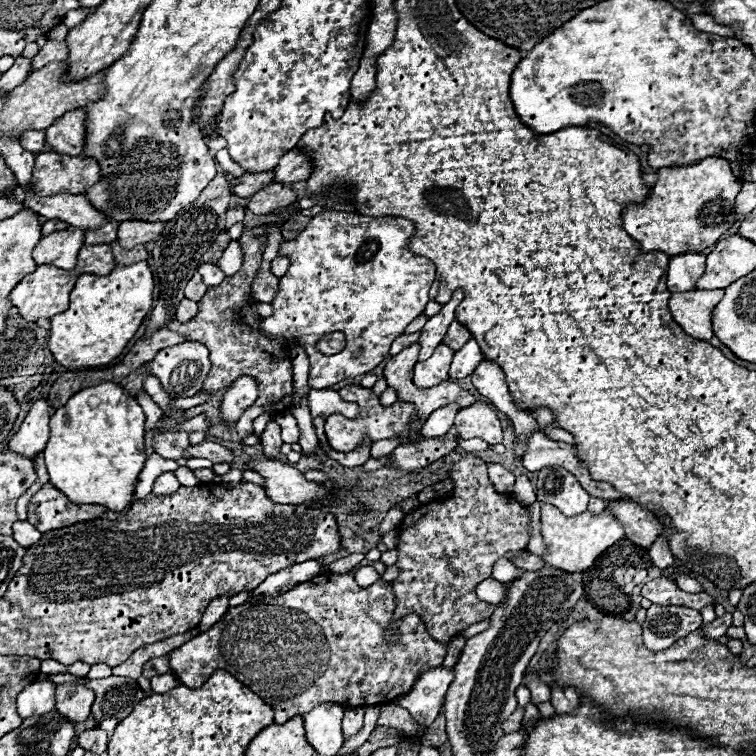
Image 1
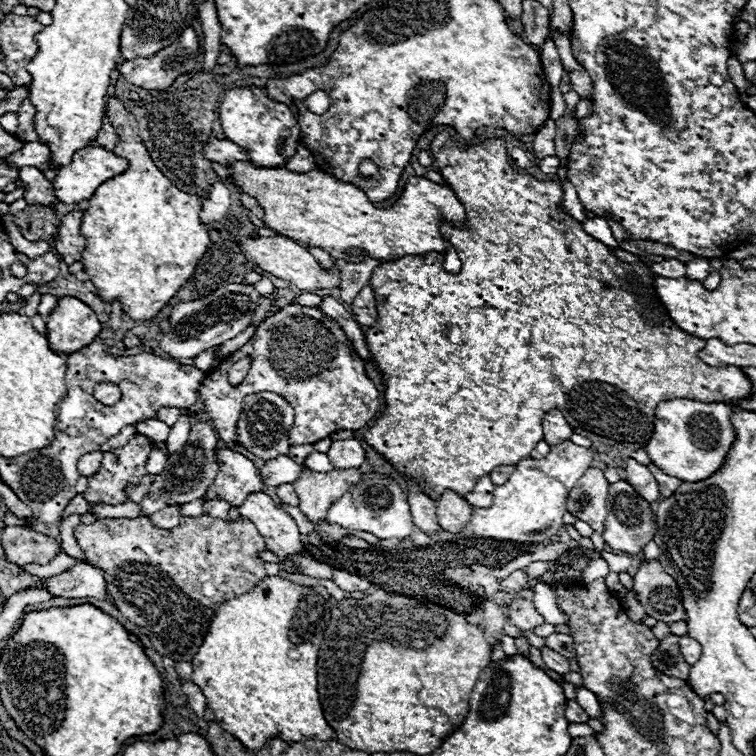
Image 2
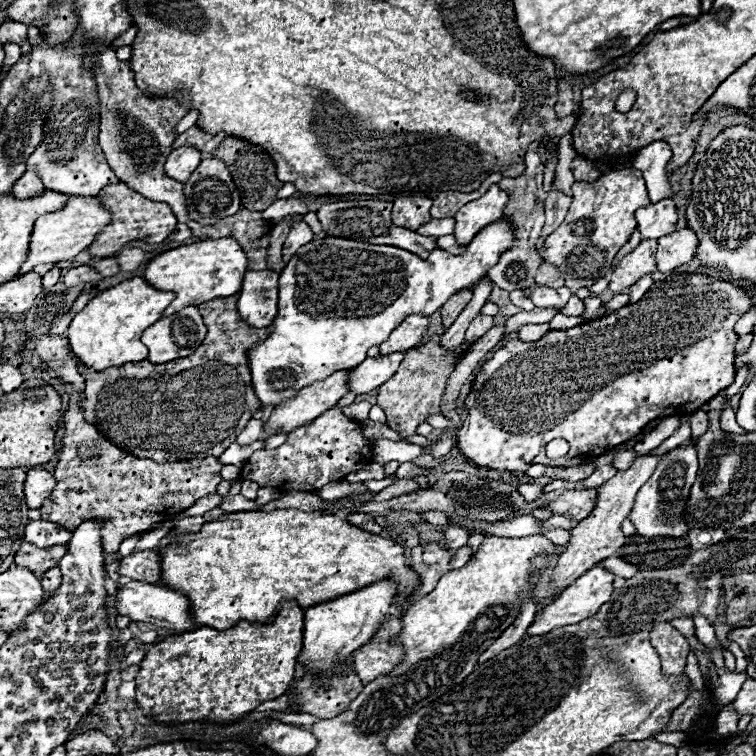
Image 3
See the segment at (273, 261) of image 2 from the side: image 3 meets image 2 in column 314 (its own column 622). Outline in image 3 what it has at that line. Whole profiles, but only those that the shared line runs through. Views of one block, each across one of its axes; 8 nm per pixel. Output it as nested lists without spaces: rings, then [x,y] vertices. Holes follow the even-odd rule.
[[[642,240],[634,252],[626,254],[620,260],[616,272],[612,274],[610,290],[620,294],[626,288],[630,288],[632,284],[636,284],[636,280],[640,280],[640,276],[654,274],[658,270],[656,268],[656,256],[654,256],[656,246],[658,246],[656,240]]]

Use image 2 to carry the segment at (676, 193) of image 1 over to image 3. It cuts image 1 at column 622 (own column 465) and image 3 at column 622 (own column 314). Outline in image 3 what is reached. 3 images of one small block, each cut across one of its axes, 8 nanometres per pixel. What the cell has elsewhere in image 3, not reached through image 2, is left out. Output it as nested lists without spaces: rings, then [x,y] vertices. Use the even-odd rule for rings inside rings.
[[[634,168],[606,172],[592,184],[576,182],[572,186],[572,206],[566,220],[546,238],[544,260],[562,270],[570,290],[592,286],[592,282],[606,276],[616,252],[630,240],[636,230],[634,212],[644,204],[650,204],[646,184],[642,172]]]

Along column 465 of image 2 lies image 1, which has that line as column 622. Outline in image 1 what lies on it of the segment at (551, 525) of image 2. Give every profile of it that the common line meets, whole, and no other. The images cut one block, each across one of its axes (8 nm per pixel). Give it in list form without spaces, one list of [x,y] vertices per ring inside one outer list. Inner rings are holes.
[[[542,504],[542,516],[540,516],[540,534],[544,538],[546,554],[542,554],[542,560],[558,570],[564,572],[584,572],[594,566],[596,558],[624,538],[624,528],[616,518],[608,512],[602,512],[598,516],[592,516],[590,512],[584,512],[580,516],[564,516],[560,510],[556,510],[552,504]]]

